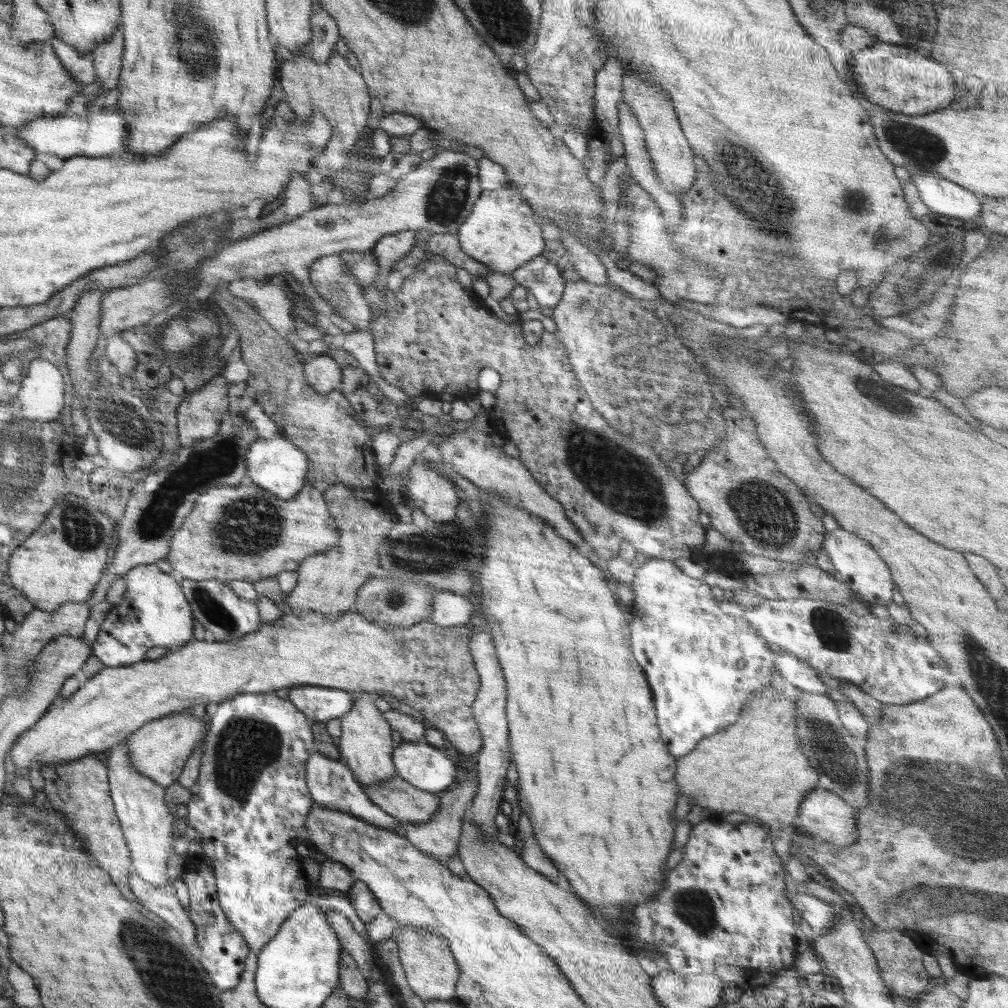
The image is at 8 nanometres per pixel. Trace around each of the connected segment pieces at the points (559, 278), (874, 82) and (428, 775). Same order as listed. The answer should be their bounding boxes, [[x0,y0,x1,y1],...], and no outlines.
[[510,254,567,308],[850,42,956,116],[392,741,456,794]]

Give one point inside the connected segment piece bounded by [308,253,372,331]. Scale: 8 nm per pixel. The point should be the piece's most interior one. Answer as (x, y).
(329, 275)

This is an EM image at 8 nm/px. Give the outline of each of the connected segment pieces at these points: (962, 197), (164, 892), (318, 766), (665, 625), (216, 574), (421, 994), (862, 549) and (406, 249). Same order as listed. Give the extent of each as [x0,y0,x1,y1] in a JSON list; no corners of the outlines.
[[910,173,982,220],[130,874,196,949],[306,750,405,834],[629,556,829,756],[166,481,338,583],[395,926,460,1001],[822,527,895,608],[374,230,416,271]]

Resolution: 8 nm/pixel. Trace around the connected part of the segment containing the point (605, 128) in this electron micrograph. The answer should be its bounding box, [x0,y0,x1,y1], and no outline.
[595,58,624,157]

